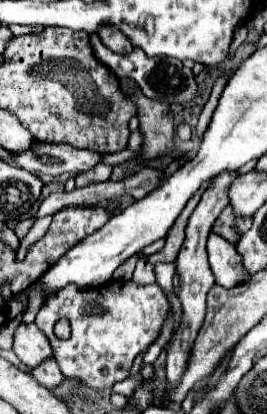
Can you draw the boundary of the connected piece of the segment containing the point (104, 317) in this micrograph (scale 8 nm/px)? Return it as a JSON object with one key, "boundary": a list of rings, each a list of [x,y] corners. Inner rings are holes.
{"boundary":[[[109,282],[109,284],[105,284],[105,290],[91,288],[89,292],[81,292],[79,288],[65,288],[65,292],[59,292],[57,296],[53,296],[53,300],[49,300],[49,304],[45,304],[45,308],[39,310],[35,324],[49,336],[53,350],[57,352],[55,360],[65,378],[83,382],[83,384],[91,386],[93,390],[105,390],[105,388],[113,388],[115,382],[121,382],[129,376],[133,360],[139,354],[143,354],[161,334],[167,314],[169,314],[169,302],[167,302],[163,290],[159,288],[159,284],[143,286],[143,284],[135,284],[135,282]],[[61,316],[67,316],[71,322],[69,340],[59,340],[53,334],[53,326]]]}

